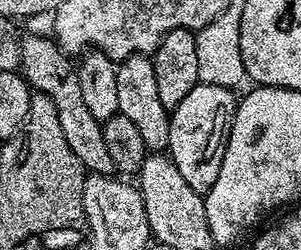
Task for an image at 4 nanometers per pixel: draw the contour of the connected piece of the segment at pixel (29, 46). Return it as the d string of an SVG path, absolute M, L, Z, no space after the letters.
M32 34L28 38L27 35L20 43L19 73L23 74L35 93L45 94L50 96L50 100L54 100L54 108L58 108L58 125L62 127L62 136L66 136L66 144L70 144L74 156L82 160L85 171L111 175L113 168L106 149L106 140L102 140L102 124L94 120L94 116L90 116L90 111L86 109L73 59L51 37L43 38L40 34Z

